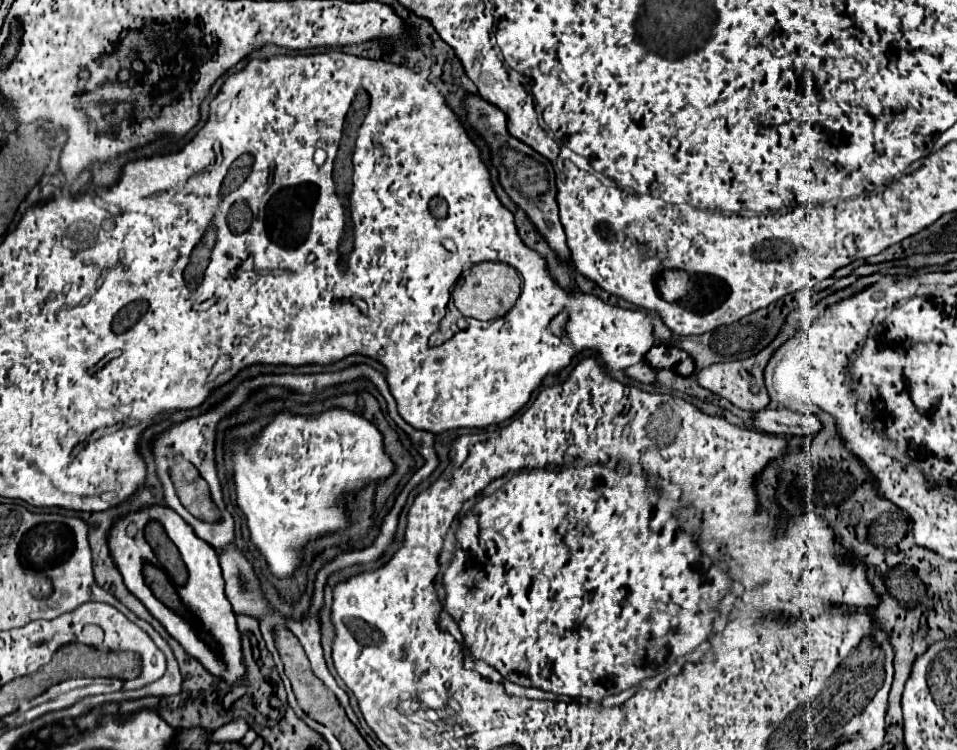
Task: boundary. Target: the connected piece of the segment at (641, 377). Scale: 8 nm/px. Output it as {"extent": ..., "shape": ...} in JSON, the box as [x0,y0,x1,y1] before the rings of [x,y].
{"extent":[625,360,657,384],"shape":[[[641,360],[639,364],[635,366],[629,366],[625,370],[633,380],[639,380],[639,382],[645,382],[645,384],[655,384],[655,376],[657,376],[657,370],[653,366],[649,366],[645,360]]]}

